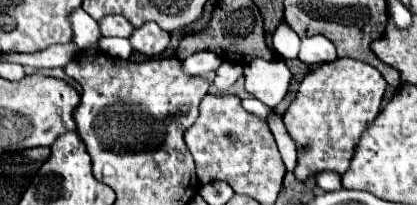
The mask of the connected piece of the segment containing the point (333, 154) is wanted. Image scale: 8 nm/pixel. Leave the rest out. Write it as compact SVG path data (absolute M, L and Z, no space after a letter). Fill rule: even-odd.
M338 58L312 70L300 82L300 90L284 114L288 134L300 150L294 170L296 178L304 182L322 170L344 174L350 166L362 132L380 112L384 92L386 84L382 74L360 60Z

